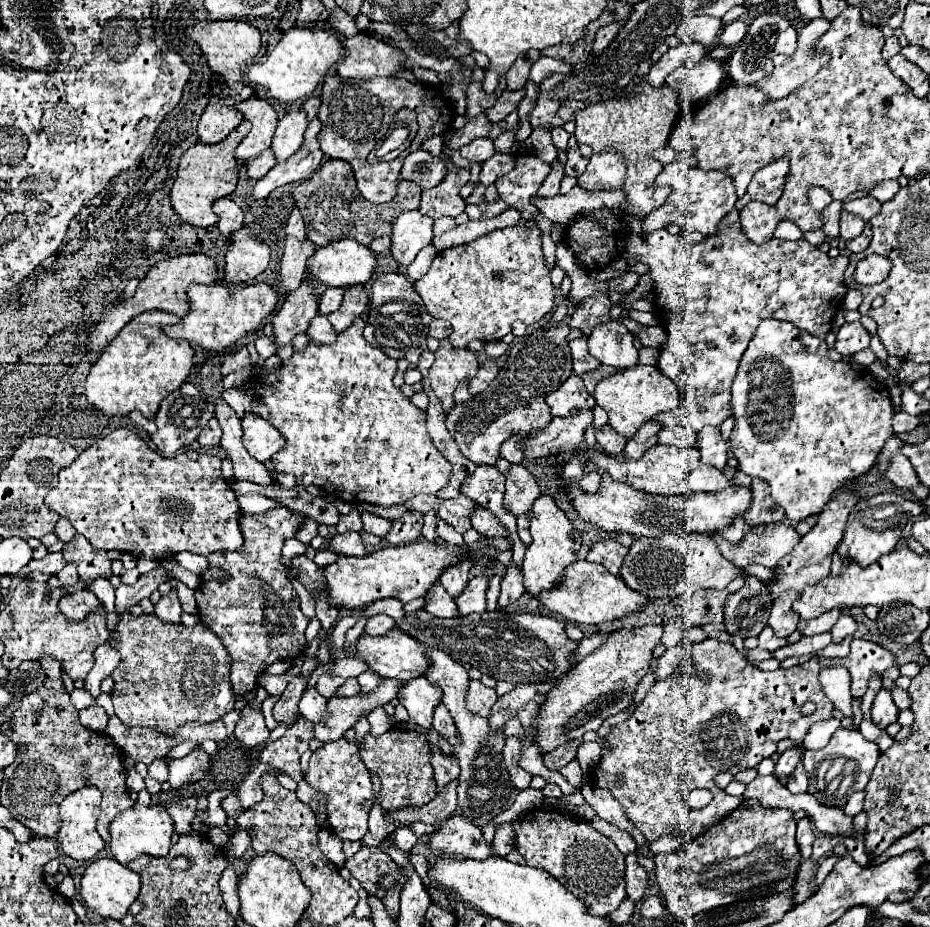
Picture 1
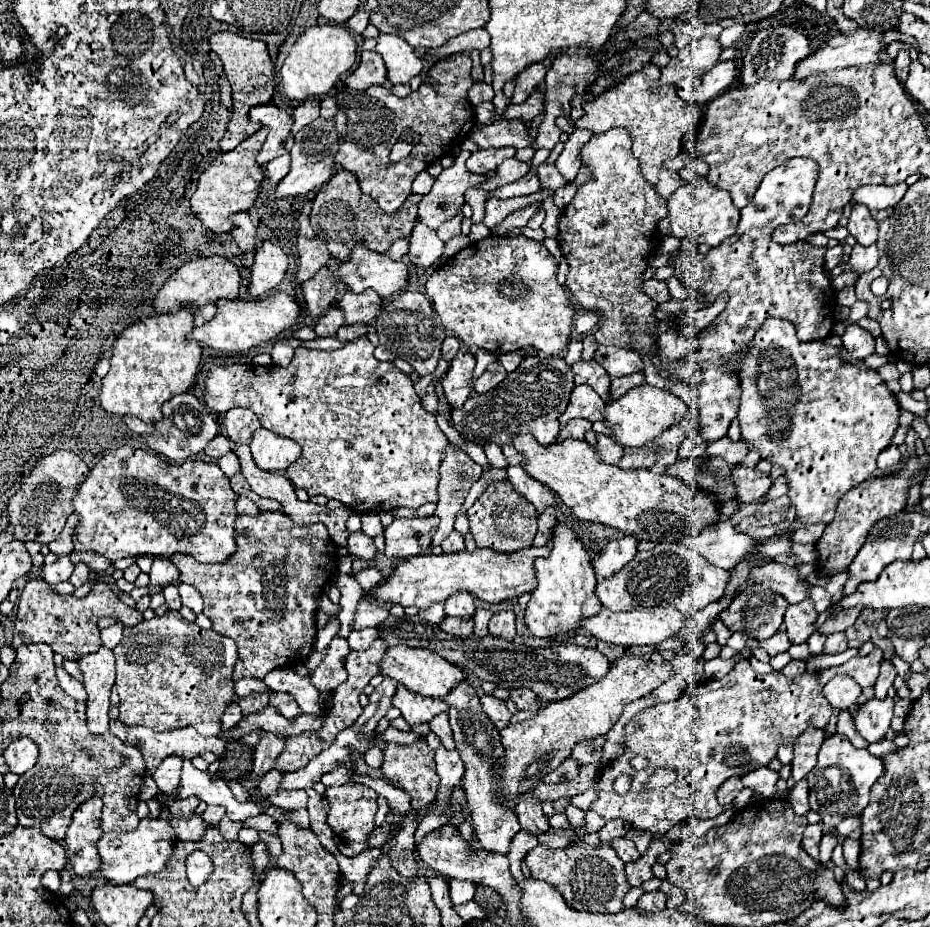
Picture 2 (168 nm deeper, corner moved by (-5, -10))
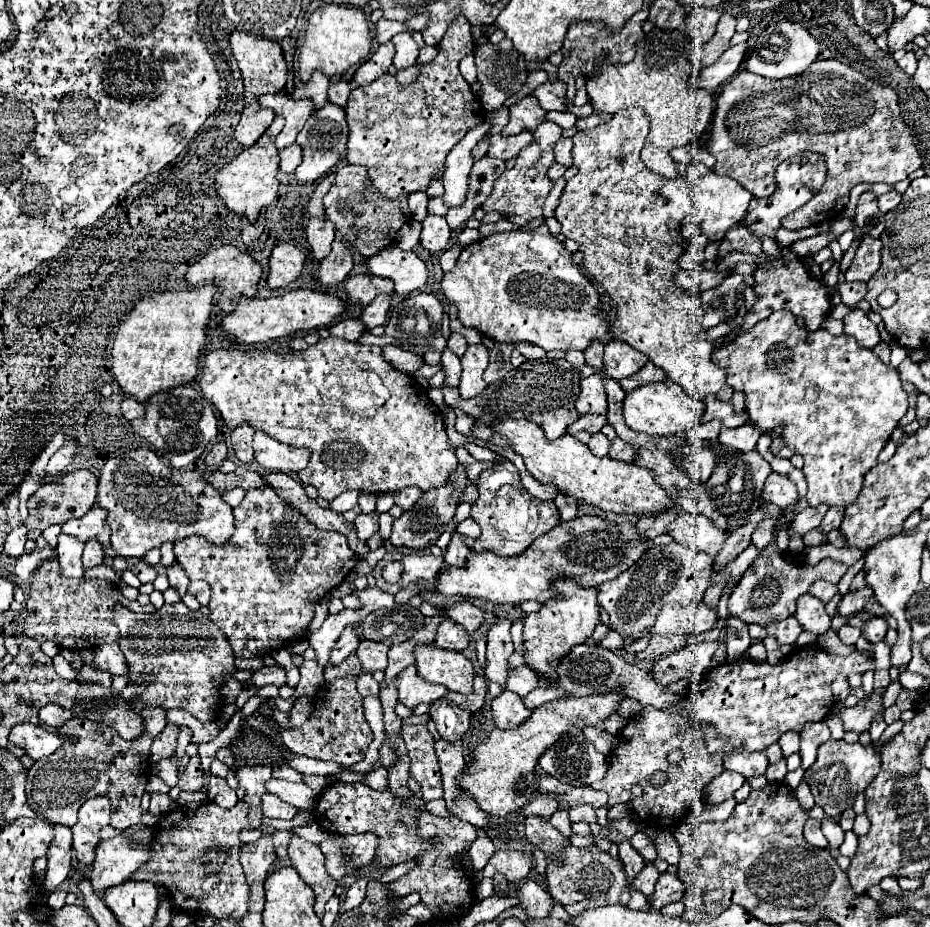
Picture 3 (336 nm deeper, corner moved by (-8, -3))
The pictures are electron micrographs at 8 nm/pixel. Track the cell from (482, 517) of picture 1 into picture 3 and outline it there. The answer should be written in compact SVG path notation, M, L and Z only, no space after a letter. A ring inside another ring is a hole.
M498 462L492 468L482 470L478 478L480 496L472 504L472 518L480 524L482 534L474 540L474 552L496 552L500 556L518 556L522 554L538 536L550 532L550 528L560 524L560 514L554 502L540 502L538 516L538 500L522 488L518 470L512 462Z

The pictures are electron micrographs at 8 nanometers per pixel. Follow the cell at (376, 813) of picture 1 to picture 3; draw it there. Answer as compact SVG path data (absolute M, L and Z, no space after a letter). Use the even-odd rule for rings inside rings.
M352 884L348 894L346 894L346 900L344 900L344 908L346 910L352 910L352 908L358 908L366 898L366 884Z

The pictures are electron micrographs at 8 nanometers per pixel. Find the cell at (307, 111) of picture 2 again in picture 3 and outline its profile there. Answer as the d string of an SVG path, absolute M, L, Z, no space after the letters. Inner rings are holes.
M314 72L312 78L300 86L300 96L312 98L316 110L320 110L328 102L328 86L330 86L330 78L326 78L322 72Z

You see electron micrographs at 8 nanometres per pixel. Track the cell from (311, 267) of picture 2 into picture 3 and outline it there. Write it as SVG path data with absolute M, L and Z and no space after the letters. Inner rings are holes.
M310 218L306 234L308 242L312 246L312 254L316 260L322 260L330 252L330 244L334 240L334 224L330 220L320 220L320 218Z

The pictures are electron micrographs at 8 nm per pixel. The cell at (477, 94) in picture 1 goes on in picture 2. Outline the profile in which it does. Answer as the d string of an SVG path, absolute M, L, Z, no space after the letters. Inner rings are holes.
M477 81L477 83L473 83L473 87L469 89L467 99L469 99L469 103L471 103L473 107L479 105L481 101L491 101L491 99L493 99L493 87L487 85L487 83L483 83L483 81Z

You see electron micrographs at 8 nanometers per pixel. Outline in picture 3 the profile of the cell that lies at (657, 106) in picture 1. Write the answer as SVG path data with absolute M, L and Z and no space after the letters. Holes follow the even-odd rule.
M686 26L676 30L660 30L644 34L636 42L636 56L628 64L610 64L604 60L600 64L600 72L594 74L586 82L586 90L594 110L616 114L618 110L626 110L630 106L644 108L650 116L650 134L642 148L642 162L652 170L666 178L676 178L678 168L670 158L670 150L694 144L694 141L707 130L714 112L714 94L704 92L702 88L694 88L688 82L698 74L698 64L690 60L698 40L688 36Z

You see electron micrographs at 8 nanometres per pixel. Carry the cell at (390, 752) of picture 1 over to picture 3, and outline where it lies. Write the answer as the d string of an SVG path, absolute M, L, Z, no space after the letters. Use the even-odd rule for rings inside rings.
M424 724L404 726L402 738L408 746L410 756L410 776L422 786L422 800L442 798L442 780L440 768L434 754L434 738L430 736Z

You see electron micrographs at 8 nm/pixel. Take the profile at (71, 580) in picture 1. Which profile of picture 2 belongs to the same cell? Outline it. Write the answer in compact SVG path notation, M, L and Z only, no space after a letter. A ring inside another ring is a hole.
M77 563L73 575L69 577L69 583L71 583L73 587L81 587L81 585L87 583L87 581L89 581L89 569L87 569L83 563Z

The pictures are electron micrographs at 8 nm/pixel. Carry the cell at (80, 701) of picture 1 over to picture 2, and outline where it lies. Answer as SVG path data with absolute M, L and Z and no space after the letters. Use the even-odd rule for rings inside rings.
M57 667L57 679L59 679L61 689L63 689L69 697L77 699L79 703L85 703L85 701L87 701L87 695L85 695L85 689L83 689L83 683L75 681L75 679L73 679L63 667Z

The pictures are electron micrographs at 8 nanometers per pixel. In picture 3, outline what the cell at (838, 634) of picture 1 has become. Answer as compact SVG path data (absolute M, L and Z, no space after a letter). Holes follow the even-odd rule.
M868 618L864 626L864 636L870 642L882 642L888 632L888 622L884 618Z

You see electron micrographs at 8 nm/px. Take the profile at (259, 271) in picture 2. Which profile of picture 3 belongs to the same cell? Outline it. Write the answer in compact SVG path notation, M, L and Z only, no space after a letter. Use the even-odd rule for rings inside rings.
M288 242L274 246L270 256L270 274L266 280L268 286L276 290L298 280L304 272L304 262L306 262L306 256L296 246Z

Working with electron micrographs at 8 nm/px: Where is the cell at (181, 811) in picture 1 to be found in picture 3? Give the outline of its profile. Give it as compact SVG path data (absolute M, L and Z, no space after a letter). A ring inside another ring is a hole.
M192 756L188 766L180 772L180 790L186 790L186 792L198 792L204 784L204 778L202 778L202 766L200 766L200 758L198 756Z

